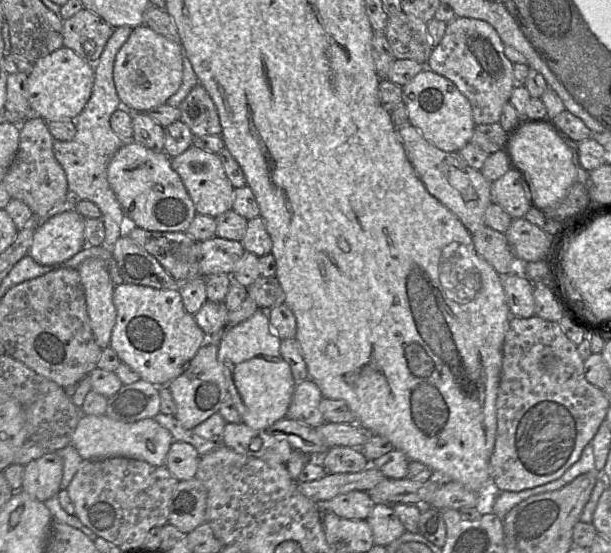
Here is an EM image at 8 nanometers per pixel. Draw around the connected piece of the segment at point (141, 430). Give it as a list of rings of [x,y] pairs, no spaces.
[[[82,414],[72,435],[71,445],[75,447],[83,460],[127,457],[145,461],[153,466],[165,466],[166,456],[173,441],[170,431],[154,418],[144,418],[136,422],[121,422],[106,414]]]

